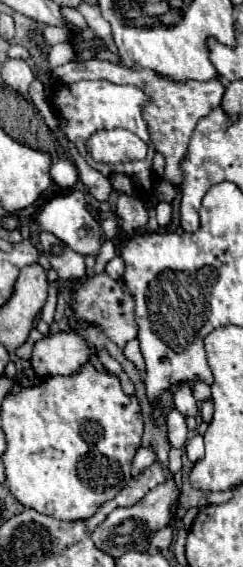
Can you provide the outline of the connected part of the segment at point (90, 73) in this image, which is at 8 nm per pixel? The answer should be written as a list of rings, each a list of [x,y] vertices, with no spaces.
[[[91,58],[87,62],[71,60],[65,66],[55,68],[53,74],[67,84],[79,82],[79,80],[109,80],[113,84],[131,84],[131,86],[137,86],[139,90],[143,90],[149,98],[149,106],[143,108],[143,118],[149,126],[149,134],[151,134],[151,142],[155,144],[155,150],[165,156],[165,180],[169,180],[173,184],[179,184],[183,180],[183,174],[179,170],[179,162],[187,154],[189,138],[191,138],[199,118],[207,116],[213,106],[219,106],[221,98],[225,94],[225,88],[217,78],[209,80],[209,82],[197,82],[197,80],[175,82],[175,80],[161,76],[149,68],[133,70],[133,68],[127,68],[123,64],[103,62],[99,58]]]

